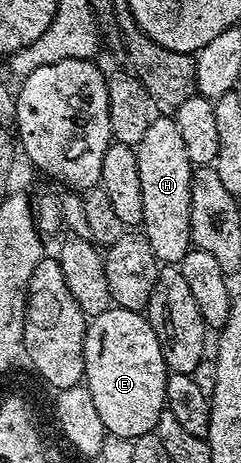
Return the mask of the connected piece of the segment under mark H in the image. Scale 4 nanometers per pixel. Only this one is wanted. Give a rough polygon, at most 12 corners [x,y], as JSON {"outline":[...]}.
{"outline":[[158,116],[135,149],[145,239],[158,263],[191,248],[189,163]]}

